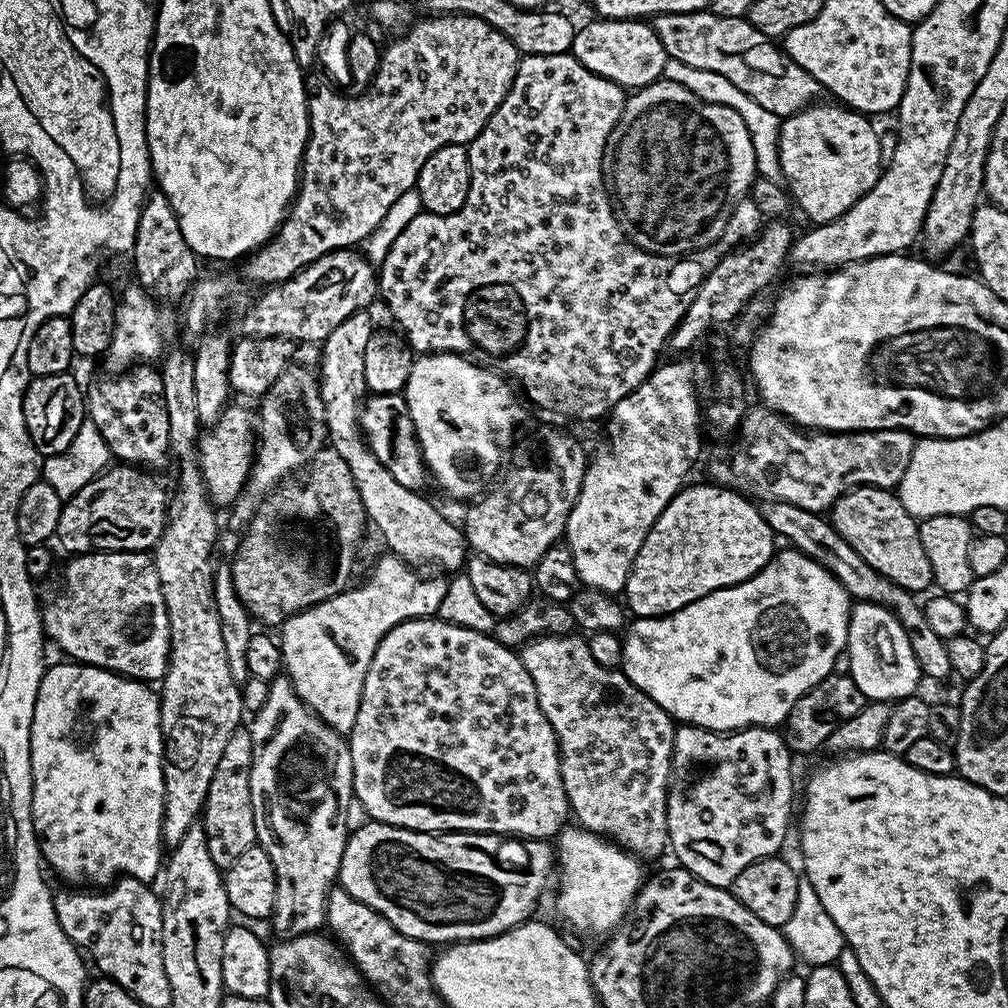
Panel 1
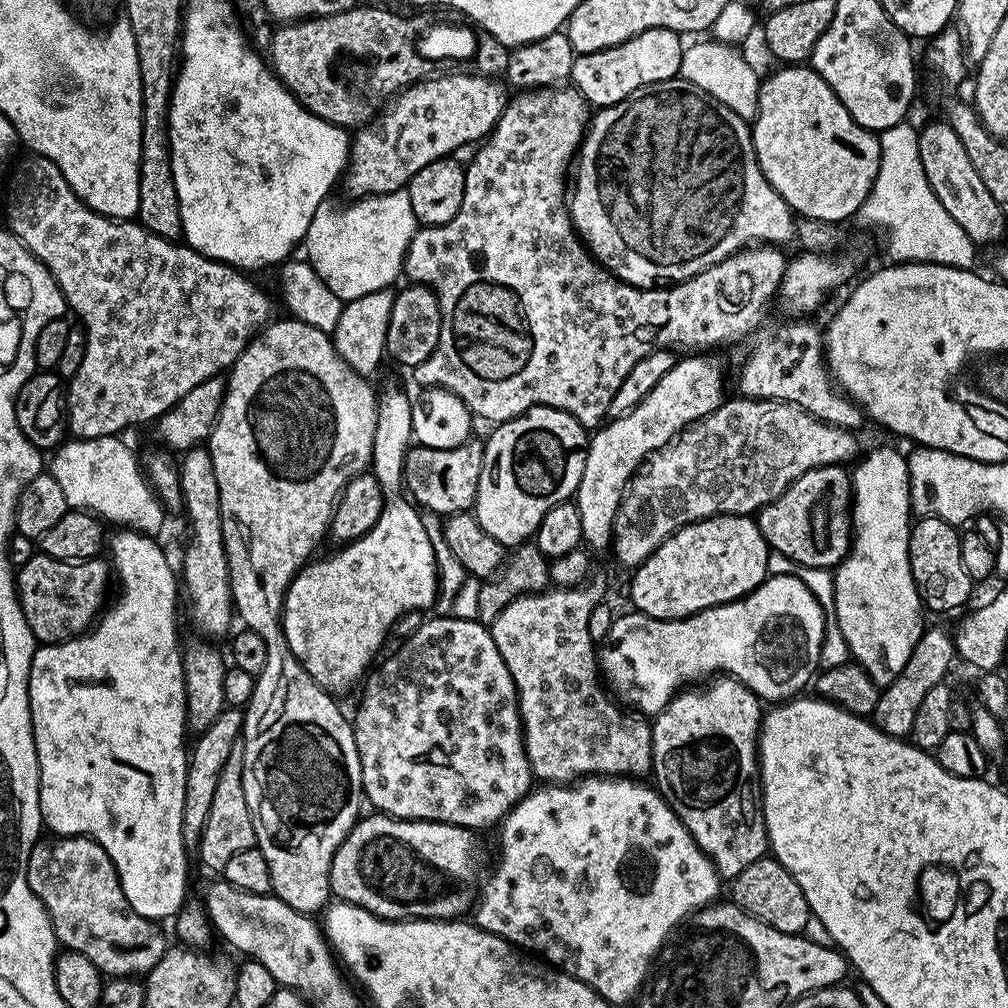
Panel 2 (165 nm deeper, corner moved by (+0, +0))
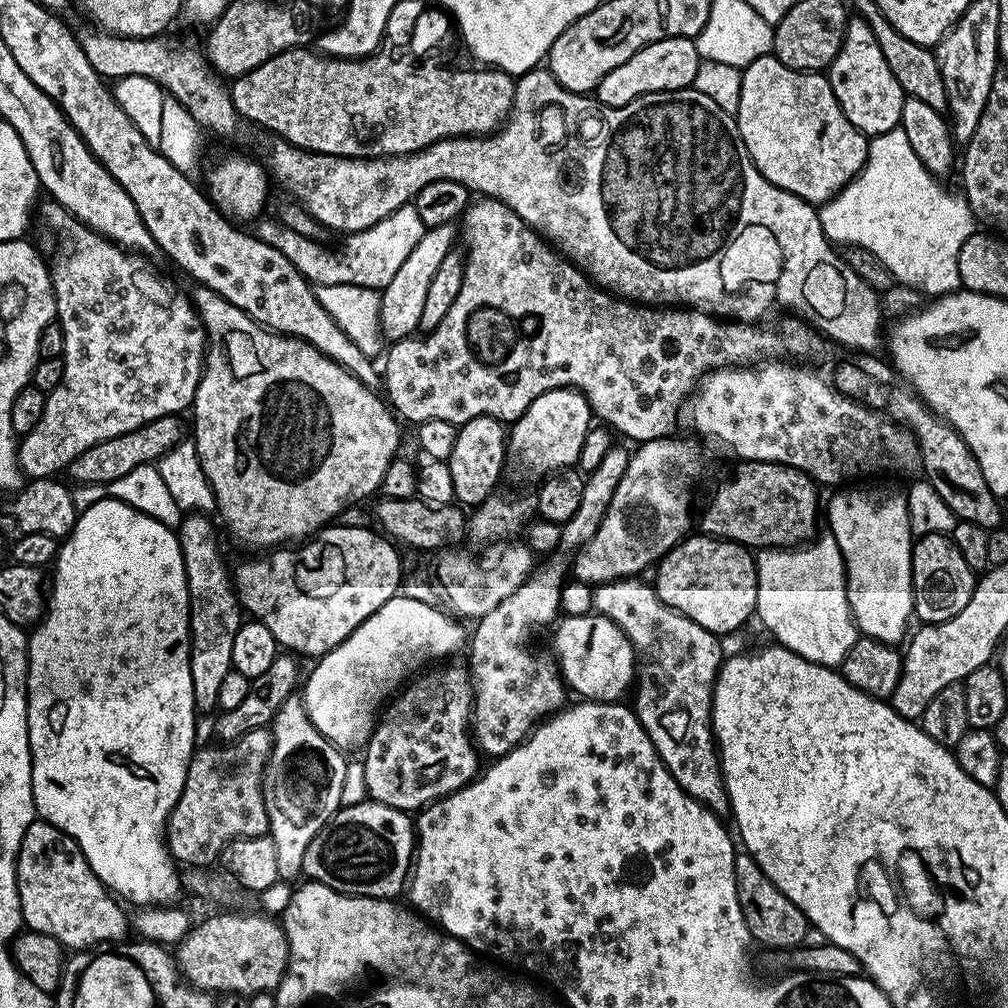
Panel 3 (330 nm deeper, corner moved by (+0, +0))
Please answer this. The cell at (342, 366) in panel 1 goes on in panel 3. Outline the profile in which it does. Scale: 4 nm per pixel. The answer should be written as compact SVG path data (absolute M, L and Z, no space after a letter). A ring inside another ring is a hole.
M453 223L425 229L422 238L414 246L414 250L410 250L406 262L402 262L398 274L394 274L391 282L382 289L380 293L380 330L385 341L395 342L409 339L419 329L422 308L425 305L426 292L430 289L430 282L438 273L438 268L442 266L442 262L445 262L446 254L453 251L455 247L454 240L456 238L457 241L458 232L457 229L456 232L454 229Z

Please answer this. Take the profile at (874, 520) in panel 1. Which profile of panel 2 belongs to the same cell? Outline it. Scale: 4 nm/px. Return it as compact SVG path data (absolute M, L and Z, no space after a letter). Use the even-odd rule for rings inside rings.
M842 464L806 470L774 502L761 508L758 523L762 538L777 556L787 556L802 568L835 569L852 546L852 478Z

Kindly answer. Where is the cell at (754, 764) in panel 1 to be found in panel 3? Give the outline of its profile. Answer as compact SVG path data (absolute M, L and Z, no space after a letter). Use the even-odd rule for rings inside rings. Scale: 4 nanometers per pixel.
M629 578L627 580L611 580L608 584L598 584L594 588L594 608L599 615L610 618L615 624L623 630L626 638L631 642L636 650L638 657L638 683L634 688L634 696L636 692L636 704L634 703L634 711L641 726L646 730L646 734L650 738L650 742L656 747L656 752L660 756L661 762L670 770L670 774L678 782L678 786L682 786L682 790L686 790L686 794L690 794L694 799L699 800L706 808L711 808L717 814L724 814L729 811L728 791L724 789L724 776L720 773L720 757L716 741L712 734L712 688L716 685L716 674L720 671L720 665L726 659L726 651L720 645L721 637L715 632L706 630L702 626L698 626L698 622L694 622L690 618L683 616L681 612L676 612L670 606L666 606L662 602L662 598L658 598L655 587L651 583L643 584L643 579Z

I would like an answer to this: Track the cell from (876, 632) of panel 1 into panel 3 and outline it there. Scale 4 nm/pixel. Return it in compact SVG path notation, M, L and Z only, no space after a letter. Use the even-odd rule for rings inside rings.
M844 486L836 492L832 497L826 500L826 520L828 516L828 524L830 527L830 535L836 539L836 545L840 548L840 556L844 559L844 590L848 595L848 606L852 611L852 621L856 623L857 629L863 635L874 638L878 642L886 642L893 646L899 645L905 639L908 628L908 616L913 615L914 601L912 599L912 545L914 543L914 533L910 526L910 518L908 517L908 498L903 491L895 492L892 488L856 488L860 486Z

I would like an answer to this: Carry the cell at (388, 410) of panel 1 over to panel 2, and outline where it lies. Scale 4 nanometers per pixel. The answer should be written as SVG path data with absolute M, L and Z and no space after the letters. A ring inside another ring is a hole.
M469 438L464 443L453 448L427 448L424 444L416 444L410 447L405 454L404 485L407 495L421 509L439 513L447 518L456 512L467 512L475 505L478 494L478 478L482 474L482 462L484 461L483 443L476 438Z

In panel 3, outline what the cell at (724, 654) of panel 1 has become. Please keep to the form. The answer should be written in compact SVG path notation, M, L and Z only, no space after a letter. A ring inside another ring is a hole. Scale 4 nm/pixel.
M599 614L564 616L554 631L551 651L560 665L565 685L580 695L577 697L614 704L623 701L627 692L629 695L638 676L638 657L626 634L613 620Z

